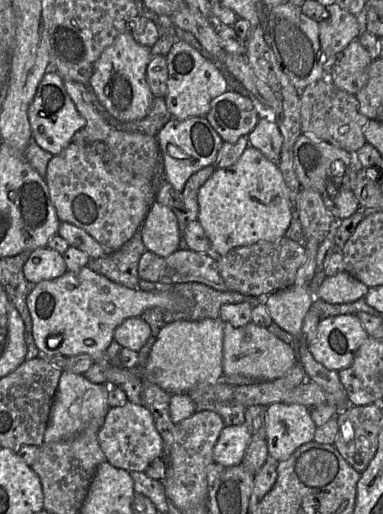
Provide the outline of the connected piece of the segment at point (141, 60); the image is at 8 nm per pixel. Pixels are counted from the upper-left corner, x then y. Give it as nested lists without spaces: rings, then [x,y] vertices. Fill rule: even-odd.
[[[124,32],[102,52],[96,61],[88,86],[93,89],[101,105],[117,120],[130,122],[142,119],[147,115],[155,98],[146,80],[146,69],[152,57],[151,48],[137,43],[131,32]]]

